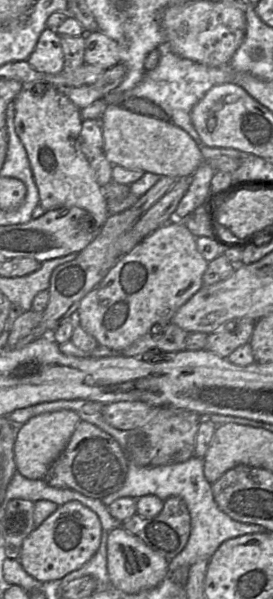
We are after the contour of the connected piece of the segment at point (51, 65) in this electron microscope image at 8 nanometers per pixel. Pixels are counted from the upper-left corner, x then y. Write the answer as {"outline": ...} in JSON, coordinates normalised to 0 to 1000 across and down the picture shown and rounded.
{"outline":[[[168,47],[147,58],[136,75],[103,97],[114,112],[150,122],[216,124],[234,114],[234,92],[223,75],[223,62]]]}

